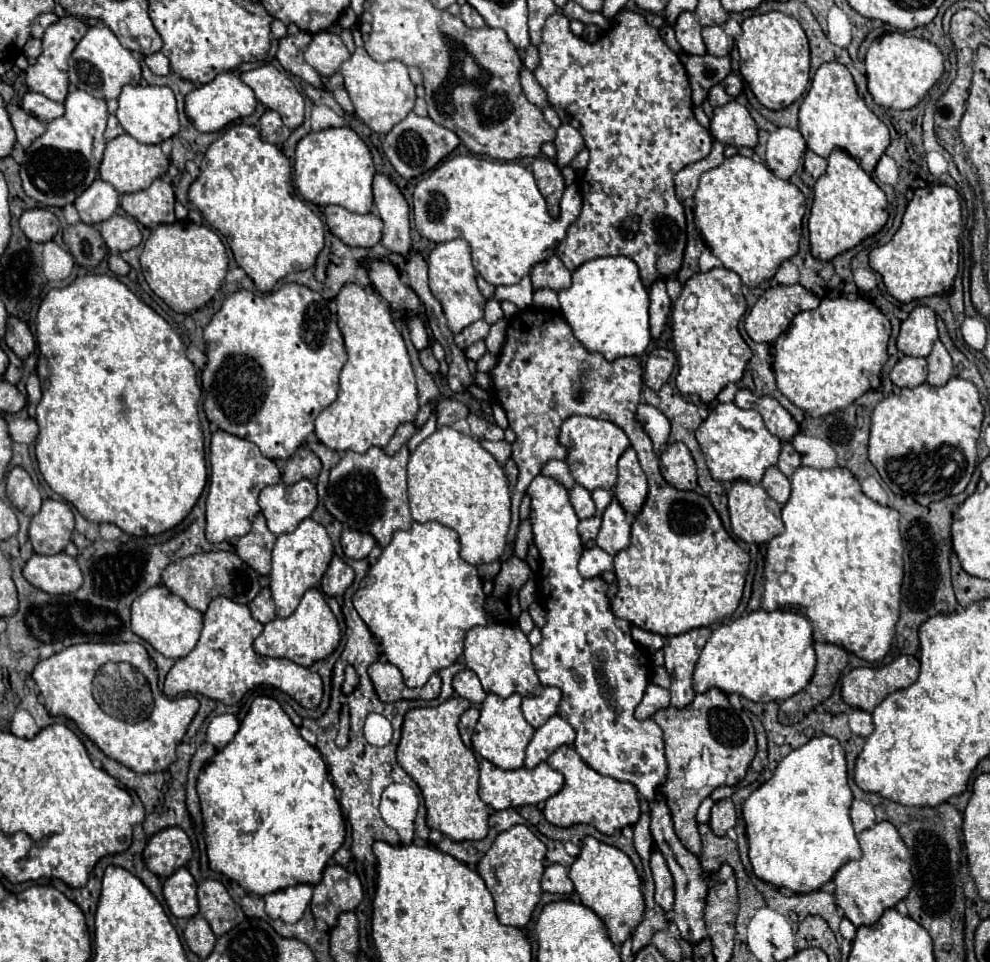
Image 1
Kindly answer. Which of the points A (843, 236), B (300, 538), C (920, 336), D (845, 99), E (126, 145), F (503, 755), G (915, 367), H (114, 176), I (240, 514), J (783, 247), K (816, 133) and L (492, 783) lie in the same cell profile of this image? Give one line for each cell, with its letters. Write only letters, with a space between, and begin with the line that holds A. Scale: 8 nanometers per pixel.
A
B
C
D K
E H
F
G
I
J
L

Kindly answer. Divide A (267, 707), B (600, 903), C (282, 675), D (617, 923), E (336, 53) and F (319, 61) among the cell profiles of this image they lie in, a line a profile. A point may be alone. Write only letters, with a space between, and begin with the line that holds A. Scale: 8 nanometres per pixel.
A
B D
C
E F

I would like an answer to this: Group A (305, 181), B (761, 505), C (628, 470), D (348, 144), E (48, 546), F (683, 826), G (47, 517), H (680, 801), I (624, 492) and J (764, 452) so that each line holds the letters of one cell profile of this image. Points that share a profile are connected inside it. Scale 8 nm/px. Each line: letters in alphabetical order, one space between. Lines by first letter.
A D
B
C I
E G
F H
J

